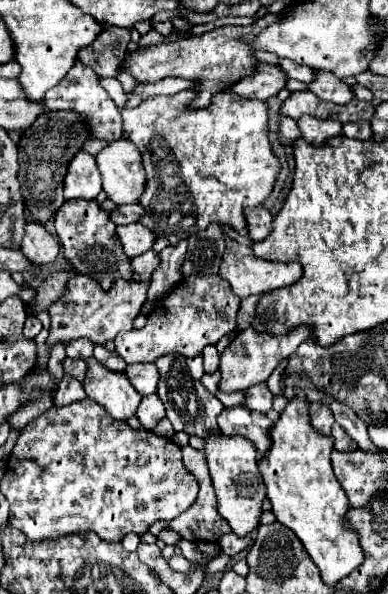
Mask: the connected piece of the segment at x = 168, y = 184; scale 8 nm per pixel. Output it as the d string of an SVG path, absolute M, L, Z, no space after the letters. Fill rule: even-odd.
M99 79L99 85L109 93L115 105L121 109L125 133L139 147L143 165L147 171L147 189L139 203L145 207L145 215L139 223L147 225L157 237L167 237L171 245L205 229L209 223L231 225L237 233L247 235L245 209L259 207L271 195L279 175L279 159L269 143L269 105L259 99L241 99L231 91L217 93L211 105L205 109L191 109L189 103L195 97L191 90L183 90L175 97L151 97L135 109L125 107L125 95L117 79Z

